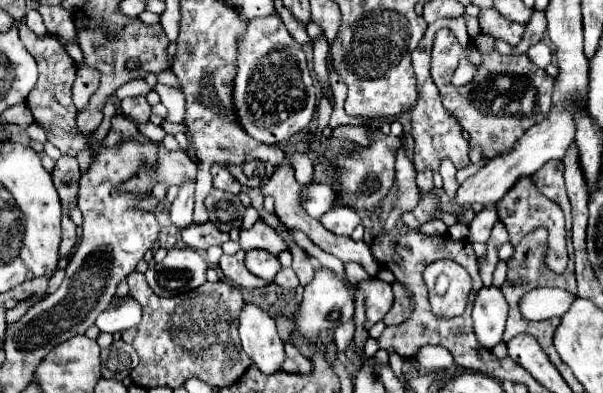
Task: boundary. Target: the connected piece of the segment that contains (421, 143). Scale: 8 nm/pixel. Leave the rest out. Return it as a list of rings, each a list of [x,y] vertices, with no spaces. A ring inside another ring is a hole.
[[[457,17],[457,19],[439,19],[439,21],[435,21],[433,25],[427,27],[423,39],[419,41],[419,47],[411,53],[411,57],[413,57],[413,69],[415,69],[415,77],[417,77],[417,103],[415,103],[413,111],[411,111],[411,117],[413,117],[411,135],[415,139],[413,163],[415,163],[417,173],[427,171],[427,169],[431,169],[433,173],[437,173],[443,159],[453,161],[453,165],[457,169],[469,165],[469,155],[467,155],[469,153],[469,141],[463,137],[463,127],[459,127],[459,121],[451,119],[451,113],[447,113],[447,109],[443,107],[439,91],[435,83],[431,81],[431,73],[429,73],[433,37],[435,37],[435,31],[441,29],[441,27],[449,27],[455,33],[455,37],[459,39],[459,43],[462,46],[466,46],[469,43],[469,35],[467,35],[467,27],[465,27],[465,19],[463,17]]]

